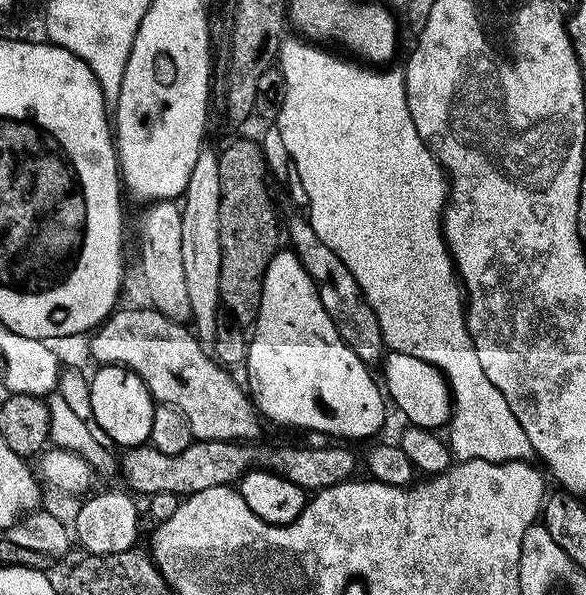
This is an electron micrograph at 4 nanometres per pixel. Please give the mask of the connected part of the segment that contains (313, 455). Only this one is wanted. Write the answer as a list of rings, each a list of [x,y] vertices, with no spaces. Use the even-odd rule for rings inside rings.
[[[195,440],[188,448],[181,450],[181,454],[172,456],[161,454],[161,450],[150,446],[129,448],[121,456],[121,476],[123,480],[127,479],[126,487],[132,493],[144,492],[147,498],[153,494],[177,494],[180,498],[186,498],[213,486],[225,488],[234,485],[254,468],[283,476],[307,494],[344,484],[356,475],[355,456],[347,446],[294,448],[291,444],[279,444],[274,448],[271,444],[258,444],[234,440]]]

